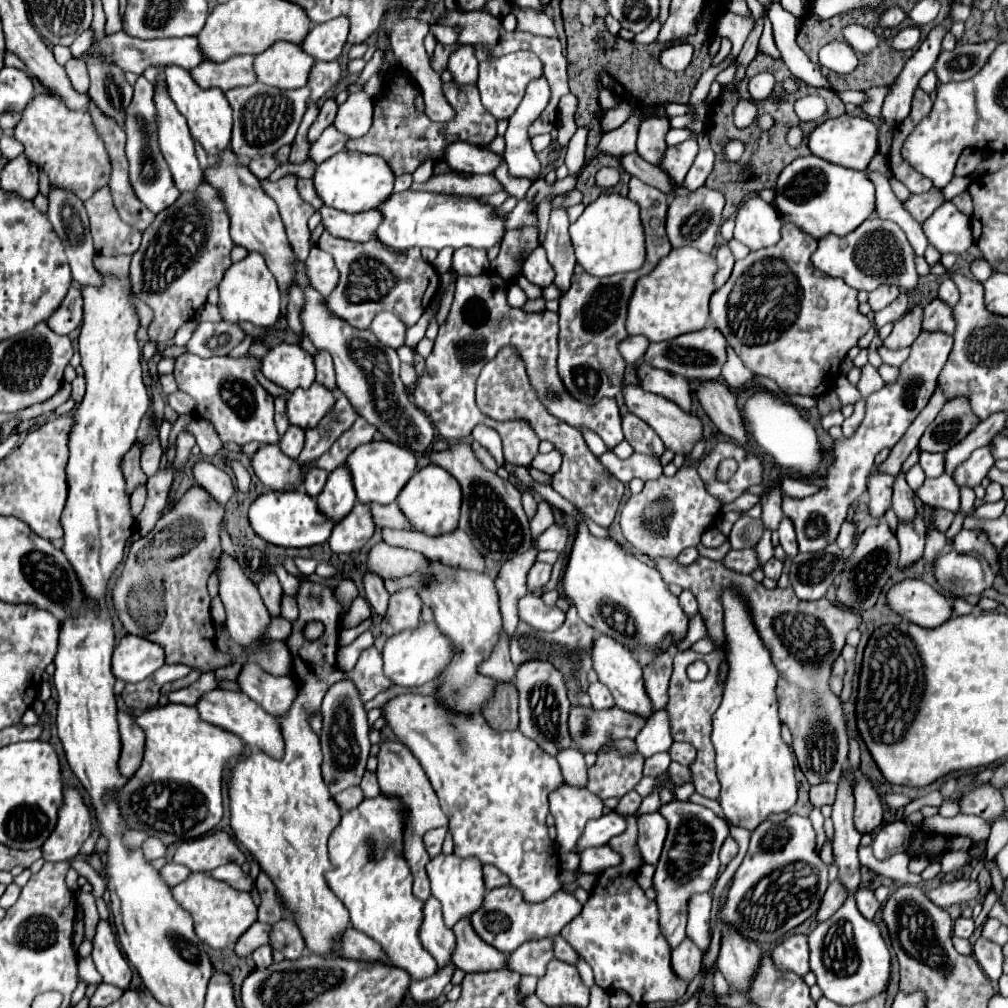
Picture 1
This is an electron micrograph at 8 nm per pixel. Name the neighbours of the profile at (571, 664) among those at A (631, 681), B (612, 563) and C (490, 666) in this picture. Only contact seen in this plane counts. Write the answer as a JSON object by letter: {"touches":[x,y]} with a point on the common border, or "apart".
{"A":{"touches":[590,652]},"B":{"touches":[583,619]},"C":{"touches":[510,655]}}

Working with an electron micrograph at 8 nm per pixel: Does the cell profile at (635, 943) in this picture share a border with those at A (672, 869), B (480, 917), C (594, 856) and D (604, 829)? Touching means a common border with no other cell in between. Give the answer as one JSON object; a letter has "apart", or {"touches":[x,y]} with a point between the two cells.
{"A":{"touches":[659,926]},"B":{"touches":[571,920]},"C":{"touches":[618,854]},"D":{"touches":[620,833]}}

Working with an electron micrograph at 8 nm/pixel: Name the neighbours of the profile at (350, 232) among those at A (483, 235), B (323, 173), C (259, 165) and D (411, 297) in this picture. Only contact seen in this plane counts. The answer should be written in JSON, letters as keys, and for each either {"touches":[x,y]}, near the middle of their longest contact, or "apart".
{"A":{"touches":[379,224]},"B":{"touches":[346,211]},"C":"apart","D":{"touches":[348,239]}}

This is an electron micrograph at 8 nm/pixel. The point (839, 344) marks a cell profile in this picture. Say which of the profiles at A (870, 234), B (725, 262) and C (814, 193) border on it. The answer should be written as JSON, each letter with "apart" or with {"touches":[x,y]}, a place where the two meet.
{"A":{"touches":[826,273]},"B":{"touches":[729,276]},"C":{"touches":[801,230]}}

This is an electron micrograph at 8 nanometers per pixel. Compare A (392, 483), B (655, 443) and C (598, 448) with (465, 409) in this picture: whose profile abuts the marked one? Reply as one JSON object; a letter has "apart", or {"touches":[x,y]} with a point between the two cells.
{"A":"apart","B":{"touches":[622,428]},"C":{"touches":[599,437]}}

